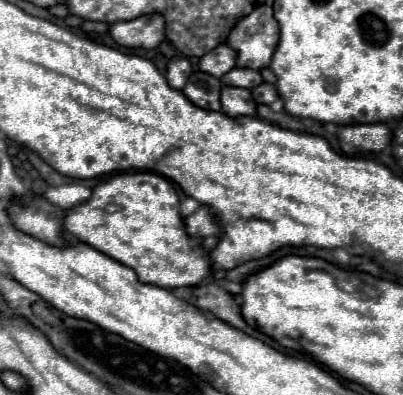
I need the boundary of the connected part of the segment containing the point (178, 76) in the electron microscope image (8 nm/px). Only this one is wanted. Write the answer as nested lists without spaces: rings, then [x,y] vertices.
[[[174,57],[174,59],[170,59],[168,71],[166,71],[168,83],[170,83],[174,89],[184,89],[190,71],[192,71],[192,67],[190,67],[190,61],[188,61],[188,59],[184,59],[184,57]]]

